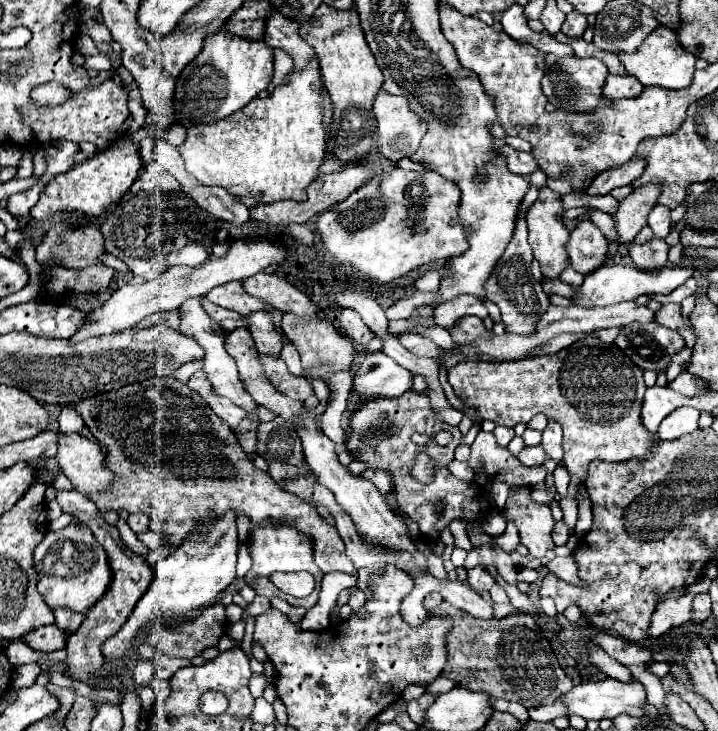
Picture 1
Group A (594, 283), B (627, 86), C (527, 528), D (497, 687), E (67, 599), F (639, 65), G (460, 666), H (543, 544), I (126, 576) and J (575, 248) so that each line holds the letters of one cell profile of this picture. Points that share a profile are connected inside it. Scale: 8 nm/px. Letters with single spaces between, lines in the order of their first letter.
A
B
C H
D G
E
F
I
J

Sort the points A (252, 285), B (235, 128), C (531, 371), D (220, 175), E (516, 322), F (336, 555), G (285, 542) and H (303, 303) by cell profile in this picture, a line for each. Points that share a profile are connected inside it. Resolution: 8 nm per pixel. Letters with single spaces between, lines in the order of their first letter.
A H
B D
C
E
F
G

